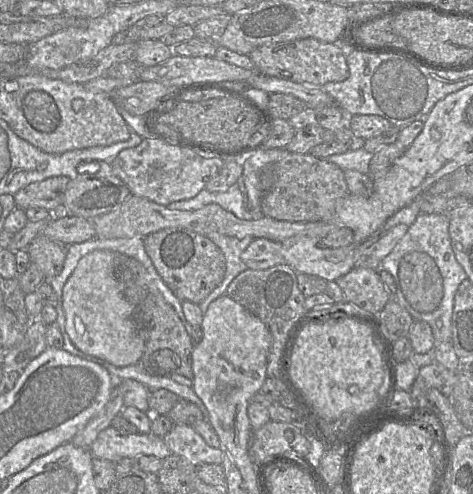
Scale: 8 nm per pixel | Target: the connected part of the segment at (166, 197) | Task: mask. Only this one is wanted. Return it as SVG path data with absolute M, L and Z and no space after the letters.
M150 137L136 147L120 151L111 165L114 174L123 181L131 195L167 207L170 203L198 195L223 164L224 158L203 155Z

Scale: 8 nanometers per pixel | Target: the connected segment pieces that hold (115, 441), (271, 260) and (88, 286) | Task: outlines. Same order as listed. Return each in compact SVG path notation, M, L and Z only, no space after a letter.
M111 426L99 433L89 450L93 457L113 463L122 458L134 458L138 455L153 455L165 459L172 454L163 438L151 432L120 433Z
M256 238L242 253L241 259L250 270L265 270L285 264L282 244L265 238Z
M94 250L83 256L67 279L62 291L65 330L72 344L85 354L102 358L117 367L138 363L145 349L142 329L135 322L135 310L125 298L118 279L119 253Z

